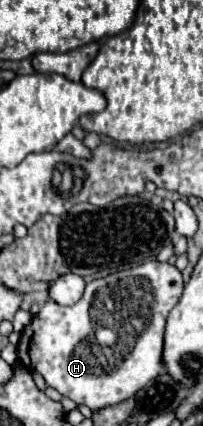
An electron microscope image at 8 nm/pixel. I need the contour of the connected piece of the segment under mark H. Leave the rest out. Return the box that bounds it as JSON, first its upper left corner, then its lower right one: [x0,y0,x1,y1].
[18,260,184,410]

